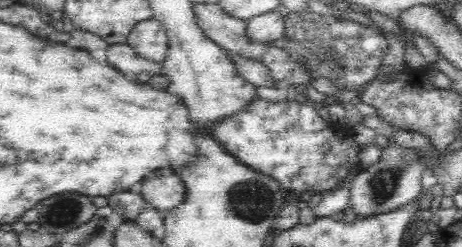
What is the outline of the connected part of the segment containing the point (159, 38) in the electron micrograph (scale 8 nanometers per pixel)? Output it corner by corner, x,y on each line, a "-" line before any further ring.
155,18
142,20
133,26
127,43
142,57
152,62
162,62
168,39
164,27

